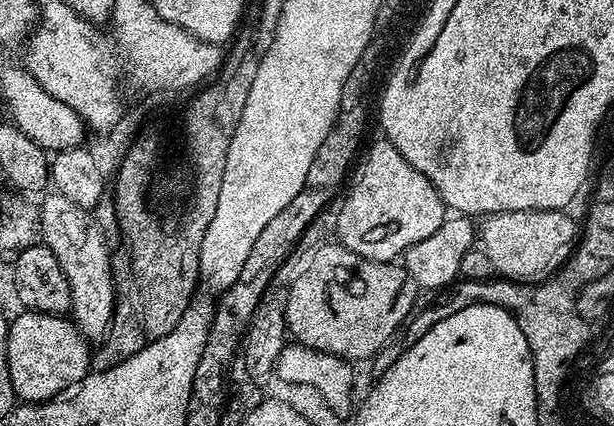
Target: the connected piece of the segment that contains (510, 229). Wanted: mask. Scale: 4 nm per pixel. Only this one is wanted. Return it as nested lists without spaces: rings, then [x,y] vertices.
[[[515,210],[514,212],[499,212],[496,214],[490,214],[480,221],[479,224],[479,247],[481,251],[487,254],[487,258],[491,258],[491,266],[493,267],[494,273],[498,277],[506,280],[514,280],[518,284],[534,285],[544,284],[550,277],[556,276],[562,268],[566,265],[566,261],[569,260],[570,256],[573,255],[575,245],[579,240],[579,224],[576,220],[573,221],[569,217],[570,213],[565,210]]]

